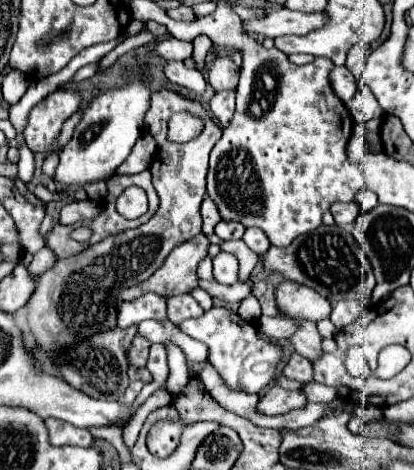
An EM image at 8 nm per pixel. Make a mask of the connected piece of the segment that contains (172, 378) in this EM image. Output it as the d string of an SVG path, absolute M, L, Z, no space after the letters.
M163 342L167 350L167 360L169 360L169 378L167 378L167 392L177 394L185 384L187 384L187 360L183 350L175 342Z

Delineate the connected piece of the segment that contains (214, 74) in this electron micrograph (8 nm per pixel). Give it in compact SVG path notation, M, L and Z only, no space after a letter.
M217 56L215 60L209 62L209 84L213 86L215 92L223 90L237 90L239 82L239 68L231 58L221 58Z

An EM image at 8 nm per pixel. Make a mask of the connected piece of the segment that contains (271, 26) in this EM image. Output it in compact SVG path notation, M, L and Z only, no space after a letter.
M281 8L277 12L269 12L267 16L259 20L249 20L243 22L243 28L249 34L263 34L263 36L283 36L283 34L295 34L295 36L305 36L311 30L319 30L327 24L327 12L317 12L317 14L307 14L299 10L289 10Z

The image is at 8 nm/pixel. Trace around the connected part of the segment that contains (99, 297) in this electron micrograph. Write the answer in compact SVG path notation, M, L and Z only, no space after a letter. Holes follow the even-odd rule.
M165 88L151 96L151 104L145 114L145 126L159 146L149 168L153 174L153 186L161 198L159 210L147 224L109 236L97 244L87 246L77 256L59 260L39 278L35 292L27 302L29 328L35 334L37 344L49 354L49 370L57 368L57 352L79 344L83 338L91 338L101 330L117 328L119 290L147 280L155 270L159 270L159 266L163 266L165 258L179 242L187 242L187 238L201 234L199 208L205 196L209 154L215 142L221 138L223 130L205 114L199 102ZM177 112L189 112L203 120L203 132L187 144L173 144L165 140L167 122Z

